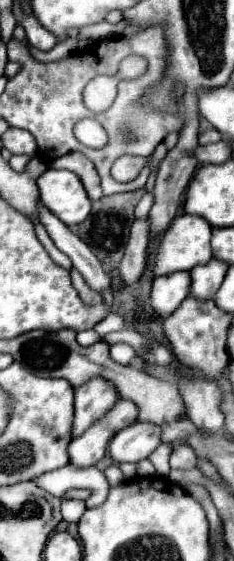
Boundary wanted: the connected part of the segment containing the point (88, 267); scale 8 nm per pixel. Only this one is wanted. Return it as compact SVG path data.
M37 201L37 209L39 209L39 221L47 229L49 237L55 243L55 247L59 251L63 251L73 261L73 267L83 275L83 279L95 291L101 291L101 289L109 287L111 279L103 271L99 259L95 259L93 251L87 247L87 243L83 243L75 233L71 233L67 229L67 225L61 223L41 201Z

